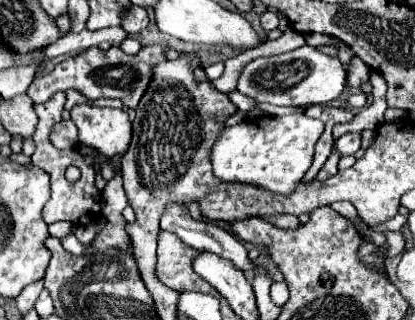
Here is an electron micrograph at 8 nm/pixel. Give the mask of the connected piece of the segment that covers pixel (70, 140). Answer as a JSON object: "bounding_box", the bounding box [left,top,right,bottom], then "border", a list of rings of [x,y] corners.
{"bounding_box":[51,120,79,150],"border":[[[61,120],[59,124],[53,126],[51,130],[51,144],[59,150],[65,148],[77,148],[79,140],[77,140],[77,128],[73,126],[71,120]]]}

